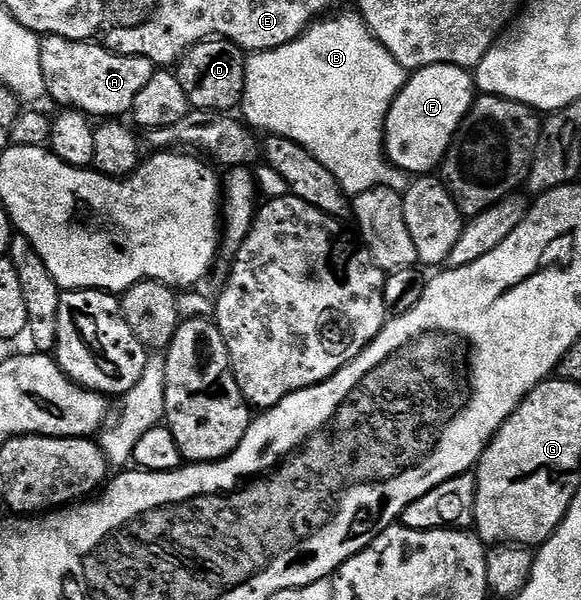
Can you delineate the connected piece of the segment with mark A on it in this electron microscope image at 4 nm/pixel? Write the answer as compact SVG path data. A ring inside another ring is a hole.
M45 35L40 41L44 90L64 109L82 111L89 117L124 117L131 112L134 97L150 81L154 64L146 57L119 55L99 43Z

